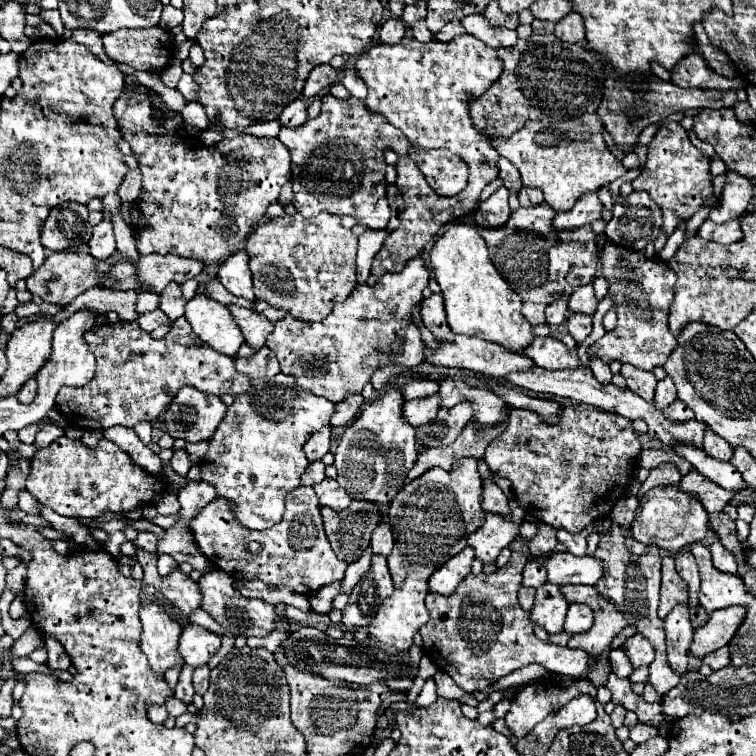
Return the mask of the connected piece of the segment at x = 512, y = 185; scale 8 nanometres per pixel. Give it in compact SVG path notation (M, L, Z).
M499 158L499 178L503 180L505 188L509 190L509 206L511 206L511 210L517 210L519 208L517 192L519 192L519 186L521 186L521 178L519 178L519 172L515 170L515 166L511 166L507 162L507 158Z

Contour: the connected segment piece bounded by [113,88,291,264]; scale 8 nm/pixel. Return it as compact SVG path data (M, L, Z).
M141 88L137 90L139 96L119 96L113 104L113 114L115 120L117 120L117 128L123 135L123 138L129 142L131 150L133 150L133 156L135 160L139 162L139 168L141 168L141 176L143 176L143 184L141 184L141 194L139 198L135 200L135 206L141 214L141 220L137 222L137 232L135 232L135 240L137 240L137 252L141 256L147 256L147 254L177 254L177 256L183 256L183 258L195 258L195 260L201 260L201 262L207 262L207 264L213 264L213 262L221 262L225 258L229 258L231 254L235 254L237 250L241 250L247 234L251 234L251 230L261 222L261 218L265 216L265 210L271 202L277 200L279 196L279 190L283 184L287 184L291 180L291 156L287 154L287 148L277 140L277 138L259 138L251 135L240 135L232 139L224 138L217 145L206 147L199 139L199 146L195 139L184 132L177 133L176 131L169 131L164 128L159 122L153 120L153 102L151 98L147 96L147 90Z

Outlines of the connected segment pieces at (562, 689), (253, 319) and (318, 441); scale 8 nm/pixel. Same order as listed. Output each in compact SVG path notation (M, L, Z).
M531 682L523 686L513 698L511 710L505 716L509 730L520 739L525 737L545 716L558 710L562 703L573 700L579 694L597 696L595 686L589 682L573 682L569 686L557 682Z
M229 306L229 312L237 320L241 332L245 334L245 342L255 350L263 348L267 336L273 330L273 322L259 316L255 310L247 310L247 308L241 308L241 306Z
M325 426L323 430L315 432L307 444L305 444L305 454L307 458L313 462L313 460L321 460L327 452L329 452L329 440L331 438L331 426Z

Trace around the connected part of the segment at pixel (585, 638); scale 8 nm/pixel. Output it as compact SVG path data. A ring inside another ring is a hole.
M562 585L559 589L565 596L569 596L571 602L583 602L595 612L595 624L589 632L571 636L567 647L581 649L589 654L601 654L603 650L611 650L611 640L627 626L627 620L623 614L615 608L615 604L593 590L589 585Z

